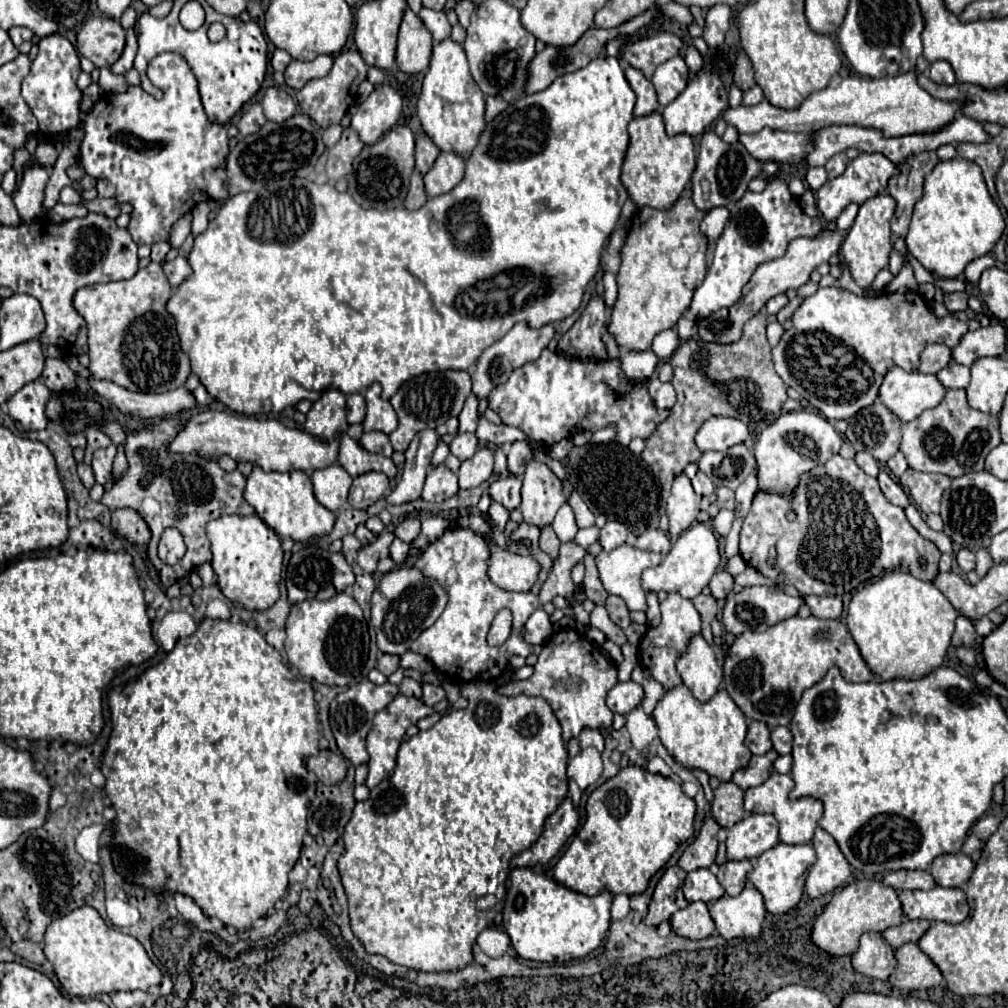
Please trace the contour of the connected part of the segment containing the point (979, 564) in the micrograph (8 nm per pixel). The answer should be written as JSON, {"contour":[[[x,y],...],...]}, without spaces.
{"contour":[[[978,548],[976,550],[976,574],[978,574],[978,578],[984,578],[986,576],[986,572],[992,568],[992,558],[990,558],[990,554],[984,550],[984,548]]]}

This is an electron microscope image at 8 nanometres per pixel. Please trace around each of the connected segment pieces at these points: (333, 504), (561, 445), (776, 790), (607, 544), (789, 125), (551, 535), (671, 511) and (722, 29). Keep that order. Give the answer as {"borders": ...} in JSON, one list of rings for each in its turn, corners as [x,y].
{"borders":[[[[332,464],[322,470],[314,470],[312,484],[314,484],[316,500],[322,506],[326,506],[328,510],[336,512],[346,504],[352,478],[348,476],[348,472],[342,466]]],[[[564,438],[564,440],[560,440],[558,444],[554,444],[554,446],[548,450],[548,454],[554,456],[556,460],[562,460],[564,456],[568,456],[568,452],[572,450],[572,446],[574,446],[572,440],[570,440],[570,438]]],[[[774,772],[764,784],[748,788],[744,798],[744,810],[752,814],[766,814],[770,812],[780,826],[780,842],[784,844],[808,844],[814,836],[814,830],[818,826],[818,820],[822,816],[822,802],[816,798],[802,798],[802,800],[790,800],[788,794],[794,788],[794,780],[788,774]]],[[[612,520],[600,530],[600,544],[606,552],[610,552],[612,548],[624,544],[628,540],[628,534],[630,534],[630,530],[622,522]]],[[[906,72],[900,76],[886,76],[886,78],[866,78],[866,76],[848,76],[840,80],[836,86],[828,86],[824,90],[812,92],[798,108],[784,110],[772,106],[768,100],[756,106],[738,106],[728,108],[724,112],[724,122],[738,128],[738,132],[760,132],[764,126],[772,130],[786,130],[786,132],[802,132],[808,134],[810,130],[820,130],[832,124],[854,124],[864,128],[882,130],[884,136],[904,136],[916,132],[932,132],[948,122],[952,122],[954,112],[960,110],[956,102],[944,102],[932,98],[916,80],[916,72]]],[[[544,526],[540,530],[540,550],[546,552],[552,560],[558,558],[558,548],[560,548],[560,540],[556,536],[556,532],[552,530],[552,526]]],[[[680,474],[674,480],[666,512],[670,518],[670,538],[672,540],[676,540],[696,520],[696,514],[698,514],[696,494],[694,494],[694,488],[686,474]]],[[[720,4],[712,6],[706,16],[706,26],[704,26],[704,40],[710,48],[718,48],[724,44],[724,36],[730,26],[730,8]]]]}

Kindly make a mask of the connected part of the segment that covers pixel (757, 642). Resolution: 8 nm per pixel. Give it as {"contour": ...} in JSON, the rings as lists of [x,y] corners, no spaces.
{"contour":[[[792,616],[764,632],[742,632],[736,636],[724,656],[722,686],[746,718],[772,728],[788,726],[802,692],[820,682],[832,666],[838,666],[848,682],[868,682],[872,678],[846,624],[840,620],[820,620],[816,616]]]}

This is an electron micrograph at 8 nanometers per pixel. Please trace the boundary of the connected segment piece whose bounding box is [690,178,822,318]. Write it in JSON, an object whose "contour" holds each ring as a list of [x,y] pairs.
{"contour":[[[782,178],[768,180],[768,186],[762,192],[748,190],[730,210],[728,224],[724,226],[724,232],[716,242],[708,274],[694,292],[690,312],[696,318],[708,318],[720,308],[736,304],[740,300],[742,288],[762,262],[780,258],[790,240],[800,236],[816,238],[820,232],[820,218],[810,218],[802,212],[798,198],[790,194],[788,184]]]}

